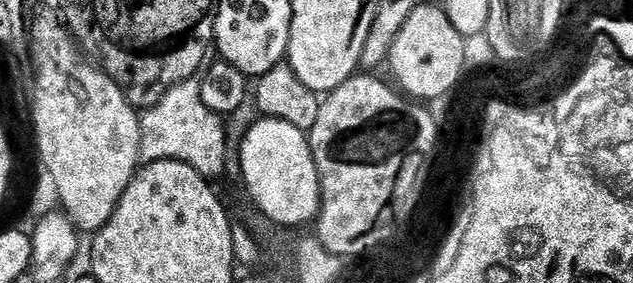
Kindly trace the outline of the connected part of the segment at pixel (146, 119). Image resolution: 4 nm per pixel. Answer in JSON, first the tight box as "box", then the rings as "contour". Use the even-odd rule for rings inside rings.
{"box":[139,77,229,180],"contour":[[[194,77],[177,84],[155,106],[142,111],[139,127],[141,128],[141,148],[139,161],[146,164],[161,160],[177,160],[189,164],[202,178],[216,180],[227,166],[227,139],[229,133],[224,119],[214,114],[201,100],[199,78]]]}

